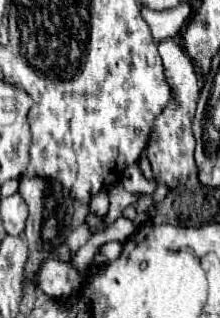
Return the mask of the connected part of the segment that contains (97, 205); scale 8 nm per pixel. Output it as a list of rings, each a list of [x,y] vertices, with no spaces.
[[[100,193],[98,197],[92,197],[90,209],[92,209],[94,213],[106,215],[106,213],[108,213],[108,205],[110,205],[110,201],[108,201],[108,193]]]

